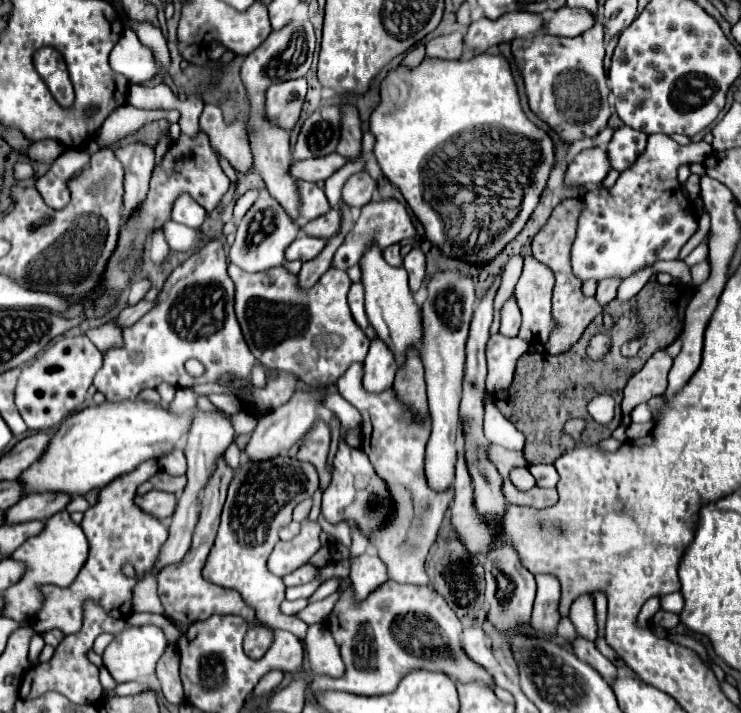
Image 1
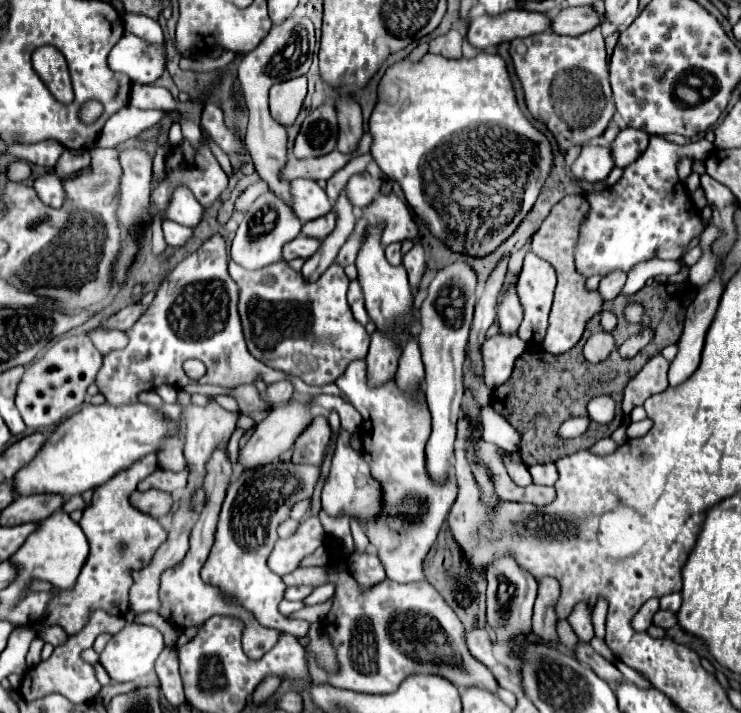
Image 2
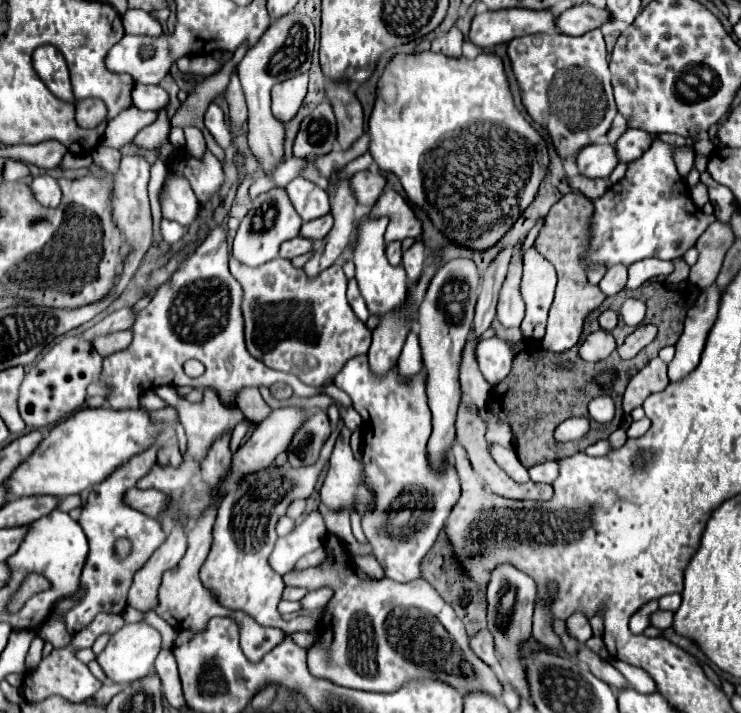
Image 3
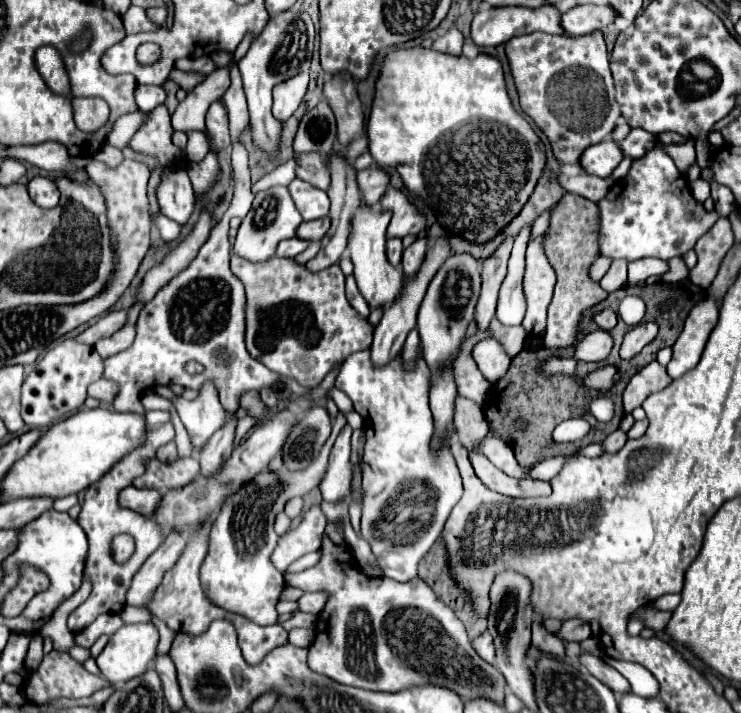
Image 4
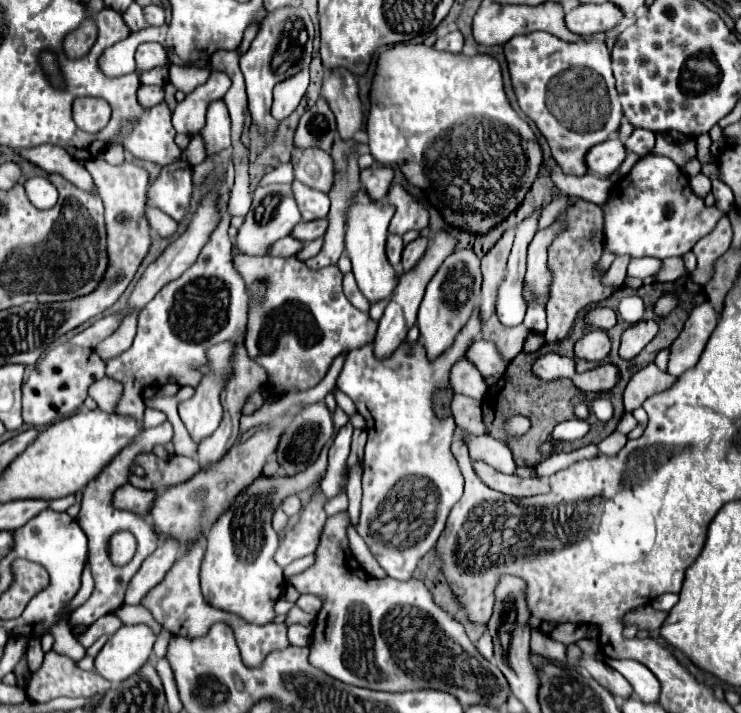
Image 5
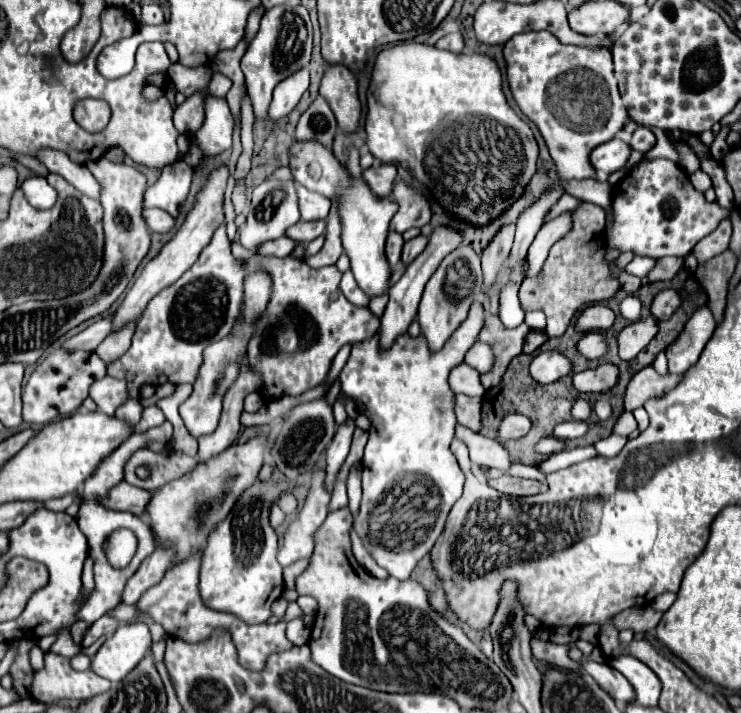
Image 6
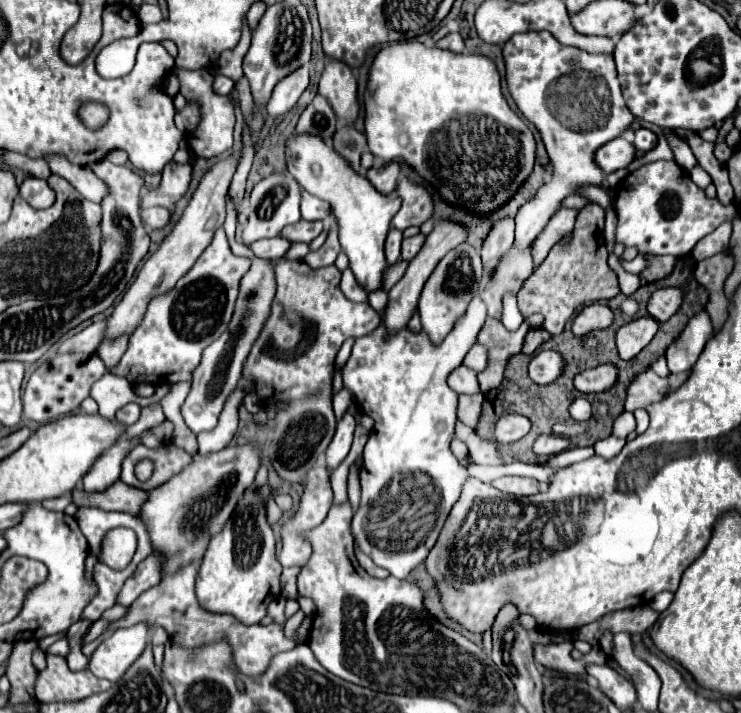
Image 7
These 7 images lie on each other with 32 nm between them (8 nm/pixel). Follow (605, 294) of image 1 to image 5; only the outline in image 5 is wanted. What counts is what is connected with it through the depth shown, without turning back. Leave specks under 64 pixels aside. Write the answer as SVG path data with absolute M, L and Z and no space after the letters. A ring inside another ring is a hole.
M618 256L614 262L612 262L612 266L610 266L610 270L608 270L608 276L604 278L604 284L612 284L612 286L622 286L624 284L624 276L626 276L626 266L628 266L628 262L630 262L632 258L630 256Z

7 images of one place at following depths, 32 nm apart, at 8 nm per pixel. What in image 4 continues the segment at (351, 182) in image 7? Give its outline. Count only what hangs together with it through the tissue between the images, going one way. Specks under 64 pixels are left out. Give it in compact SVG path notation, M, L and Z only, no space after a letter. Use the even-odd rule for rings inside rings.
M304 152L304 156L294 156L294 160L298 162L296 178L300 178L320 190L330 188L330 166L328 166L326 154ZM360 204L360 208L354 212L352 224L350 224L348 254L354 264L354 278L358 282L358 288L362 292L362 296L368 300L370 308L390 306L398 298L400 288L402 288L404 272L396 270L386 258L386 228L388 228L390 216L392 214L388 210Z

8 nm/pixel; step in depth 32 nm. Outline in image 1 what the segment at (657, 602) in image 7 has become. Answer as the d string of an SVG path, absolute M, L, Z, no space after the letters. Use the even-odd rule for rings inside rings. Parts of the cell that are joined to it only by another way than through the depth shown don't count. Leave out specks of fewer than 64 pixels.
M674 592L674 594L666 594L660 598L660 604L664 610L668 612L674 612L674 614L680 614L682 612L682 606L684 606L684 600L682 600L682 594L680 592Z

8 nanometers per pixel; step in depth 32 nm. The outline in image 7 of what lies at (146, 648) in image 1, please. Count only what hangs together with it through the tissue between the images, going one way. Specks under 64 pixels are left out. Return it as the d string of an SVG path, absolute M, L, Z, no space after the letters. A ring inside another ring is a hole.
M136 624L130 628L118 628L94 650L88 668L94 676L118 682L128 670L132 660L136 660L148 642L146 624Z

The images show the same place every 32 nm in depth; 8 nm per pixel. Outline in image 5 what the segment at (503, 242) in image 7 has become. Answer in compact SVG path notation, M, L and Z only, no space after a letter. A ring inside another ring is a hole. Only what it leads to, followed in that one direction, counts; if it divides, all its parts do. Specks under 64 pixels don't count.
M506 230L502 234L502 238L482 258L484 284L482 284L480 312L482 312L484 322L494 314L496 292L498 292L498 286L504 280L504 274L506 274L506 260L508 260L510 248L512 248L512 240L514 240L514 230Z

